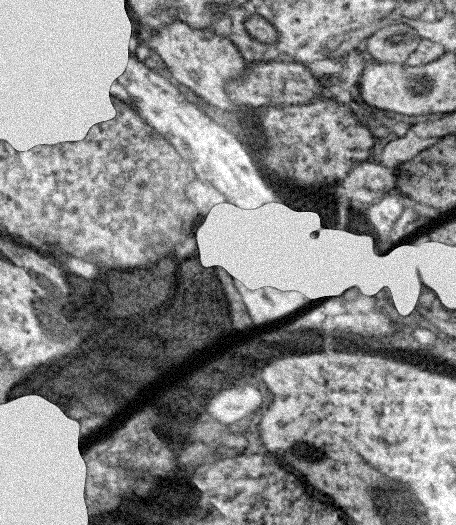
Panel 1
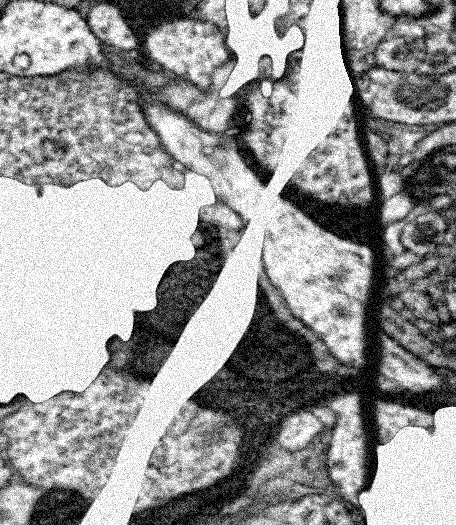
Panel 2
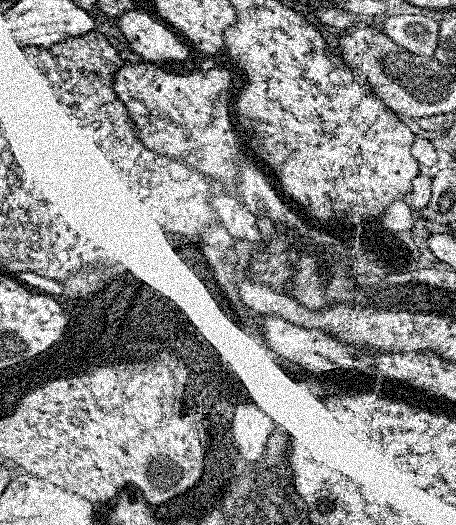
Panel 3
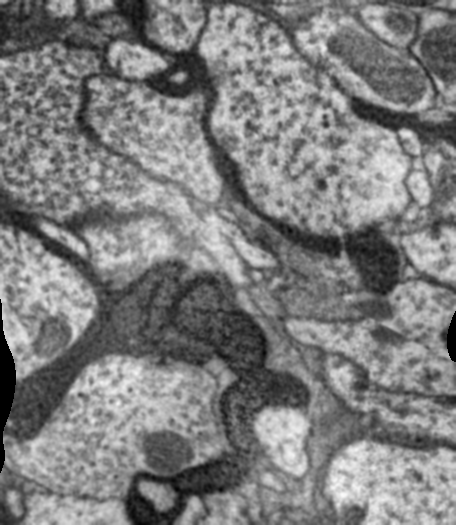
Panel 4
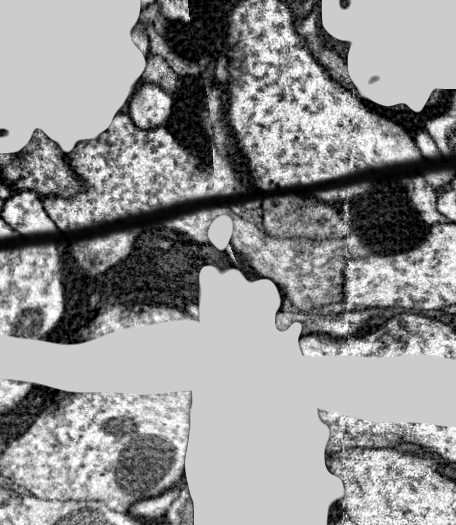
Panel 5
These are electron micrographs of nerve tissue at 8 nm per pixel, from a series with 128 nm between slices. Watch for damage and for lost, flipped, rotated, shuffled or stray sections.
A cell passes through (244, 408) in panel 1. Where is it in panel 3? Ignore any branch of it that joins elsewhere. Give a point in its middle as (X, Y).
(251, 427)

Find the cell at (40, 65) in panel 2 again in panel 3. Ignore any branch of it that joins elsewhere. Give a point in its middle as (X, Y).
(40, 19)

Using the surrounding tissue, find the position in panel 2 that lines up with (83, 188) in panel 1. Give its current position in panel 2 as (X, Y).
(57, 177)

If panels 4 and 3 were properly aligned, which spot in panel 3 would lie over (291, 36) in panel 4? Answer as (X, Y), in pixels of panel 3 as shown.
(328, 40)

